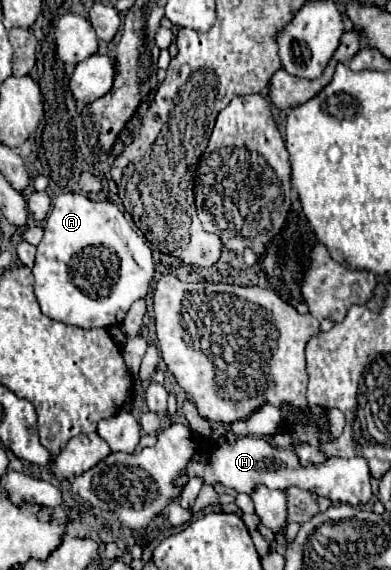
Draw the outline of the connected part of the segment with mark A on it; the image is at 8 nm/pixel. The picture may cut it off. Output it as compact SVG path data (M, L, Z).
M67 192L53 198L45 236L37 246L33 276L37 302L47 318L85 330L119 326L131 304L149 290L151 248L131 230L113 202L93 202Z

